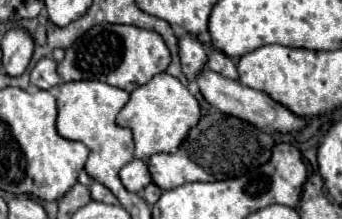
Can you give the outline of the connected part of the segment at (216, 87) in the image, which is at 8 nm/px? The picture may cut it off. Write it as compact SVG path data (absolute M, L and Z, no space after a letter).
M209 69L203 71L197 77L197 83L199 83L199 89L201 89L201 93L203 93L203 97L207 99L209 105L217 107L221 113L227 113L227 115L233 115L237 119L243 119L243 121L259 127L259 129L265 129L265 131L271 129L271 131L277 131L277 133L299 133L307 125L305 117L299 117L299 115L291 113L281 103L273 101L267 93L251 89L251 87L245 87L239 81L233 81L233 79L225 79L223 75L217 75L215 71L209 71Z

